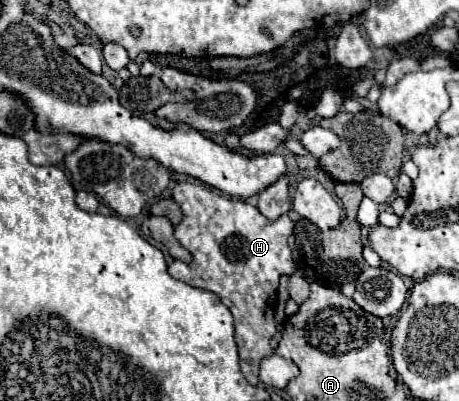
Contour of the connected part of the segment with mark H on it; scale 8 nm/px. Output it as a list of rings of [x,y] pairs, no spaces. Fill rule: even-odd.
[[[189,181],[173,187],[173,199],[183,211],[183,221],[175,227],[175,237],[193,255],[193,263],[173,261],[169,265],[171,277],[193,287],[213,291],[229,307],[235,319],[235,341],[239,347],[239,365],[251,385],[259,383],[259,361],[271,355],[271,337],[275,335],[275,305],[281,275],[293,275],[295,263],[289,249],[289,235],[293,221],[281,215],[269,221],[257,207],[211,191],[207,185]]]

